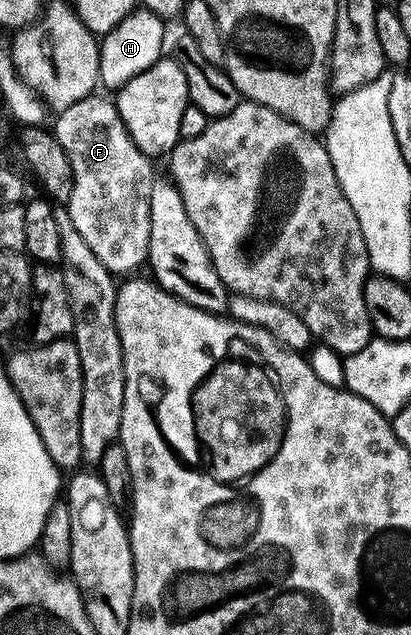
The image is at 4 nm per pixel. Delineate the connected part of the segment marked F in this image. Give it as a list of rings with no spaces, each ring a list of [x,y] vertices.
[[[93,95],[76,101],[75,105],[70,105],[68,109],[59,112],[55,119],[56,123],[52,125],[52,130],[67,154],[69,164],[72,165],[72,193],[66,202],[72,225],[111,274],[128,275],[135,272],[132,270],[141,264],[143,266],[149,258],[147,251],[151,232],[151,206],[148,197],[151,196],[152,185],[156,178],[149,156],[143,154],[132,141],[119,115],[117,104],[111,98],[108,100],[100,95]]]

